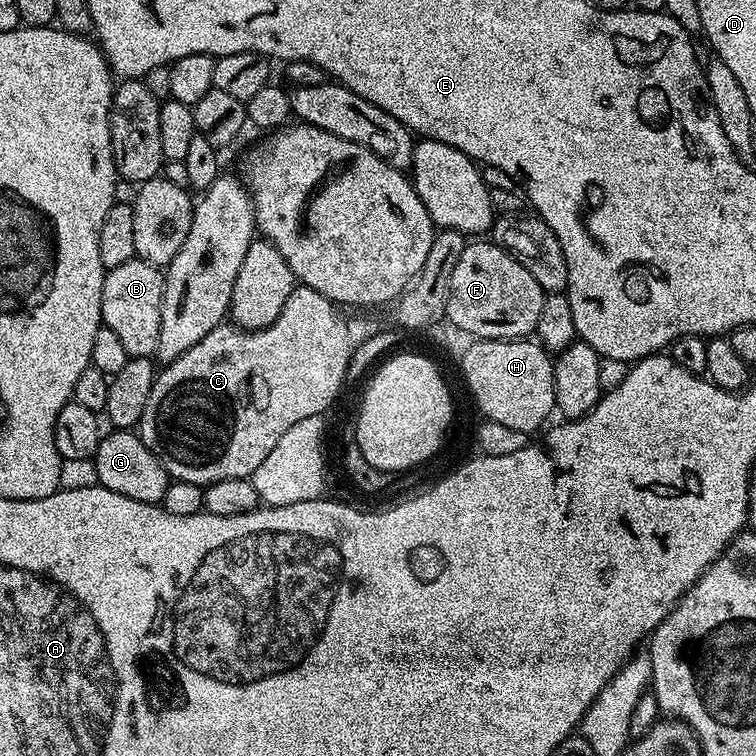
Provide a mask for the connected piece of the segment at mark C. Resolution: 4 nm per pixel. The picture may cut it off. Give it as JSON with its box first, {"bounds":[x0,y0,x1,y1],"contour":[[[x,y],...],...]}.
{"bounds":[138,286,354,486],"contour":[[[297,286],[286,298],[286,306],[282,306],[282,314],[274,318],[274,322],[265,328],[249,330],[247,328],[238,328],[231,322],[220,324],[198,346],[190,346],[186,354],[182,354],[177,360],[170,364],[163,365],[162,370],[157,371],[156,381],[150,394],[150,402],[146,402],[146,410],[142,414],[138,425],[138,435],[146,447],[152,451],[162,462],[162,466],[168,471],[172,480],[185,480],[194,482],[201,486],[207,486],[214,482],[222,482],[222,478],[250,478],[258,466],[262,466],[262,461],[266,459],[266,454],[278,446],[278,438],[290,430],[290,426],[295,426],[297,422],[302,422],[302,418],[311,416],[324,416],[327,408],[336,400],[336,395],[340,392],[340,387],[344,384],[344,375],[348,372],[348,363],[354,357],[354,351],[349,343],[350,329],[346,321],[340,317],[341,309],[332,301],[327,300],[318,290]]]}

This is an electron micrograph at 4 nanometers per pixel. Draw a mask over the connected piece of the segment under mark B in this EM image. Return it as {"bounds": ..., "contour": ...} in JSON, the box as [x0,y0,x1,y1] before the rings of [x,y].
{"bounds":[100,258,164,358],"contour":[[[134,258],[130,262],[122,262],[122,266],[105,271],[100,319],[103,327],[114,331],[129,358],[151,357],[155,353],[162,326],[163,297],[164,272],[155,264]]]}

